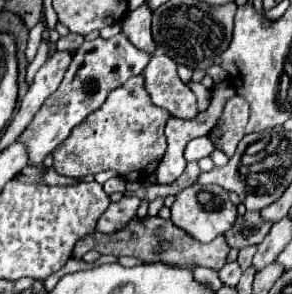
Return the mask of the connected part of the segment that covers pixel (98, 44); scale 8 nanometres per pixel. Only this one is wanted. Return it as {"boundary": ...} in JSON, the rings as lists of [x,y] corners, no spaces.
{"boundary":[[[117,33],[111,39],[97,37],[93,41],[85,41],[75,51],[75,57],[73,57],[59,89],[45,99],[39,113],[33,117],[29,127],[19,137],[19,141],[23,141],[27,145],[29,165],[41,165],[43,159],[59,143],[65,141],[65,137],[71,133],[71,129],[75,125],[79,125],[89,113],[99,109],[113,89],[123,85],[129,77],[141,75],[143,67],[147,67],[149,61],[151,61],[151,53],[135,47],[125,33]]]}

